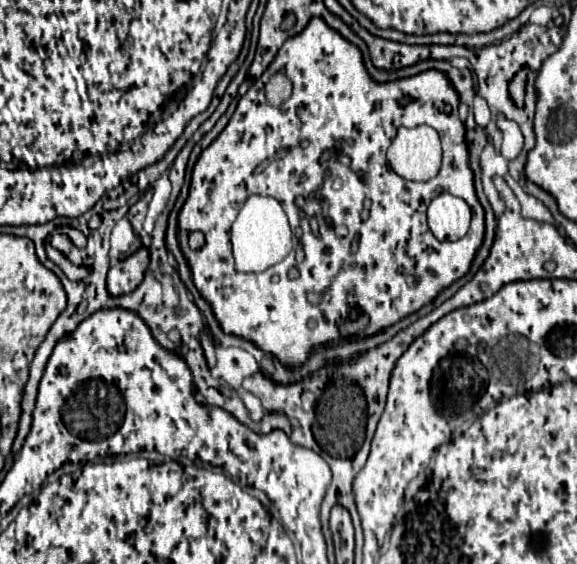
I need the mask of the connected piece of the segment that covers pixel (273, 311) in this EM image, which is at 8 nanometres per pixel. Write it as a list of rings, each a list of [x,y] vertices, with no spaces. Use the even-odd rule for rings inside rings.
[[[314,16],[304,28],[304,32],[288,38],[282,44],[274,62],[252,84],[252,88],[256,88],[262,94],[264,84],[276,72],[284,72],[294,86],[292,96],[286,100],[294,102],[294,122],[286,114],[282,114],[282,108],[286,108],[284,104],[272,108],[268,106],[266,98],[262,98],[260,102],[258,98],[252,98],[252,94],[246,94],[238,102],[238,108],[230,118],[228,126],[206,150],[202,151],[200,160],[194,166],[190,192],[177,219],[178,240],[188,260],[194,286],[198,288],[202,298],[212,306],[220,328],[226,334],[240,336],[256,344],[260,350],[276,356],[288,370],[298,370],[312,356],[314,348],[330,348],[340,344],[340,324],[348,322],[350,318],[356,318],[358,312],[364,310],[368,314],[368,334],[380,334],[392,324],[430,304],[444,288],[448,288],[458,278],[466,276],[478,248],[484,242],[484,208],[480,206],[474,190],[474,172],[468,162],[470,152],[466,142],[466,130],[464,122],[458,118],[458,92],[444,72],[426,70],[416,76],[400,78],[394,82],[376,82],[370,78],[364,66],[360,48],[344,40],[344,36],[340,36],[336,30],[328,28],[328,24],[324,24],[320,16]],[[298,102],[304,104],[302,116],[298,112]],[[446,106],[450,106],[452,110],[446,112]],[[416,124],[432,126],[434,130],[438,130],[442,140],[442,168],[438,176],[428,182],[408,182],[404,178],[396,178],[394,170],[386,160],[386,146],[390,146],[392,138],[396,136],[396,128]],[[260,192],[263,192],[263,196],[273,196],[279,200],[288,217],[292,233],[295,233],[301,220],[300,209],[295,201],[297,196],[306,195],[306,202],[314,204],[310,206],[314,210],[314,216],[306,216],[302,220],[302,238],[299,239],[293,234],[293,240],[298,241],[298,246],[302,246],[306,258],[304,262],[297,262],[295,252],[292,251],[287,259],[264,272],[244,274],[234,268],[230,228],[246,200],[252,194]],[[440,192],[460,196],[468,202],[468,206],[472,206],[470,230],[458,242],[438,242],[426,224],[426,208],[430,200],[436,198]],[[316,204],[324,204],[322,216],[316,216],[320,208]],[[192,230],[202,230],[206,236],[206,244],[200,250],[188,248],[188,235]],[[294,267],[300,274],[296,278],[290,278],[288,274]]]

